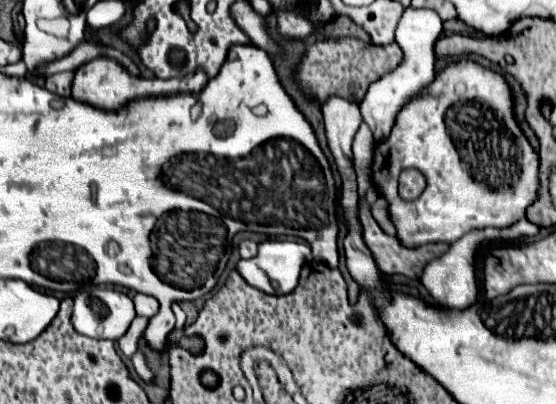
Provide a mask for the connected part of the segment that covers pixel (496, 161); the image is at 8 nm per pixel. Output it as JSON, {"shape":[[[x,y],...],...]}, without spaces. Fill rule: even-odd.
{"shape":[[[462,59],[450,61],[440,69],[434,81],[400,109],[388,139],[374,143],[370,179],[376,191],[384,195],[390,221],[396,227],[396,237],[404,247],[414,249],[428,243],[454,245],[474,229],[508,229],[526,217],[540,189],[540,155],[532,149],[516,121],[514,95],[506,77],[476,61]],[[408,167],[420,169],[426,177],[426,189],[414,201],[402,201],[398,195],[398,175]]]}

